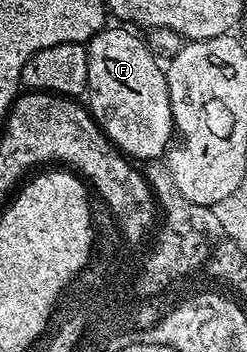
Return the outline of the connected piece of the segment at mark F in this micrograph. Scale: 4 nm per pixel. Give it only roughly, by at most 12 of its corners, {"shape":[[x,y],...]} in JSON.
{"shape":[[129,28],[88,42],[88,108],[135,162],[176,137],[166,71]]}

